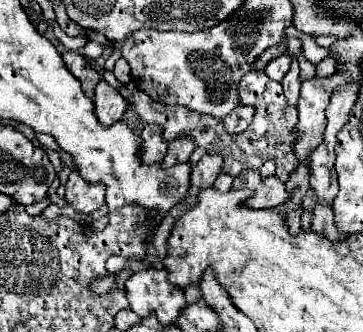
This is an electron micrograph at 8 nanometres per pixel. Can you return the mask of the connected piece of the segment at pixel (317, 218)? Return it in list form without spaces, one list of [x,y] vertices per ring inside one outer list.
[[[318,203],[314,207],[314,211],[312,211],[312,229],[318,235],[322,235],[322,237],[326,237],[330,241],[342,241],[342,239],[346,239],[346,235],[342,235],[342,231],[338,231],[338,227],[336,227],[332,207],[326,207],[326,203],[324,205]]]

